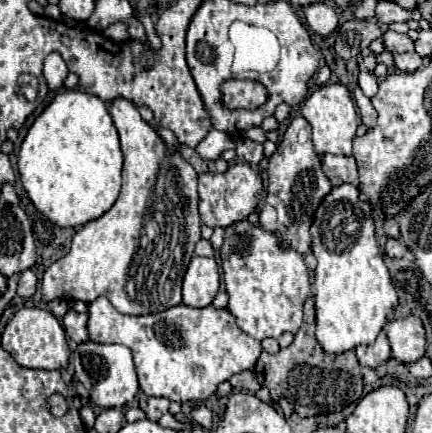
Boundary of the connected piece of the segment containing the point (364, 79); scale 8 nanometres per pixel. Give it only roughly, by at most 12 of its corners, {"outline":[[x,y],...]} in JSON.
{"outline":[[360,71],[358,85],[366,97],[374,97],[378,79],[370,71]]}

